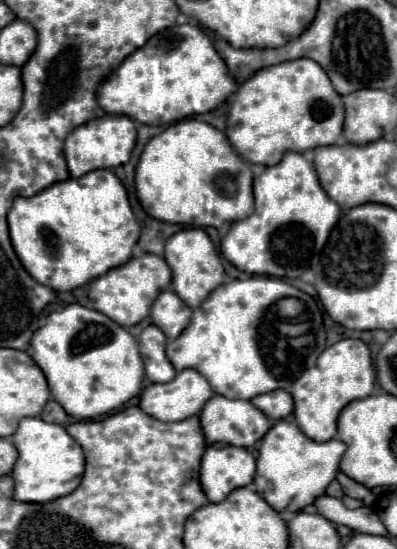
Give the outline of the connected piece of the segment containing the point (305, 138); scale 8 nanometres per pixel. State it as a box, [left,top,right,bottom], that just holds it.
[226,58,344,166]

